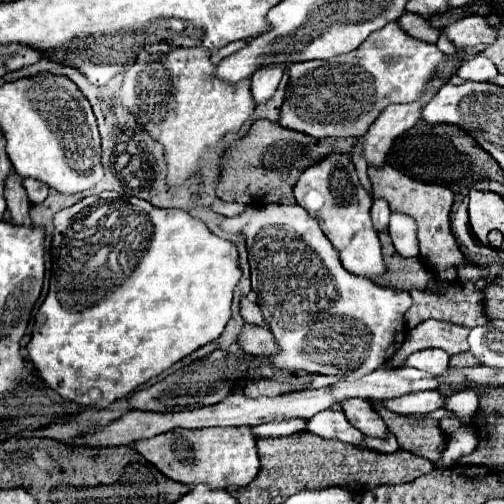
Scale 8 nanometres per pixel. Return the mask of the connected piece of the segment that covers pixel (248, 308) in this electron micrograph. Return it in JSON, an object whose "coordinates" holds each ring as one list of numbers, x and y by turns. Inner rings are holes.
{"coordinates":[[246,296,240,300,240,314,242,314,244,322,248,322,248,324,254,324,254,326,266,326,266,328,268,328,266,320,262,318,260,308,258,308,254,302,250,302]]}

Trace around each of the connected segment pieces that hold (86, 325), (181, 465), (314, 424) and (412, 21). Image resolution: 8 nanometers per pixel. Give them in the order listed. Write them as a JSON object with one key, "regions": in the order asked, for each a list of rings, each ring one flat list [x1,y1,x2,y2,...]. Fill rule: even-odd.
{"regions":[[[102,192,96,196,88,196,80,200,78,204,60,210,54,216,54,242,52,242,52,256,54,256,54,276,50,282,50,292,46,300,42,302,34,328,32,328,32,364,36,368,36,374,40,380,54,392,58,392,64,400,72,400,78,404,96,409,107,408,114,400,124,398,132,390,136,390,140,384,148,382,150,378,156,378,160,372,182,360,184,356,192,354,200,346,216,340,226,322,230,320,230,306,232,306,232,290,238,284,242,272,238,268,238,252,236,246,228,240,222,240,214,236,208,226,196,218,192,218,184,210,176,208,156,208,146,200,140,198,116,198,114,192],[144,228,152,228,152,234,148,238,148,246,144,250]],[[230,426,230,428,174,428,172,432,152,436,134,444,148,462,152,462,164,476,180,484,196,486,206,484,210,490,224,490,228,486,248,486,260,470,256,436,252,436,250,426]],[[324,410,308,420,308,430,320,438,336,438,348,444,362,444,364,436,346,420,342,410]],[[404,12,400,18,398,18,398,24,414,38,418,40,424,40,424,42,430,42,430,44,436,44,440,32,430,26,428,18,420,16,420,14,410,14,410,12]]]}

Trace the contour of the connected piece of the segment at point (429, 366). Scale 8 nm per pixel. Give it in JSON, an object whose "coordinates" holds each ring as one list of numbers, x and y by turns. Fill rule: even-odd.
{"coordinates":[[431,348,412,353,405,360,405,365,440,376,440,372,448,370,448,360,450,356,444,350]]}

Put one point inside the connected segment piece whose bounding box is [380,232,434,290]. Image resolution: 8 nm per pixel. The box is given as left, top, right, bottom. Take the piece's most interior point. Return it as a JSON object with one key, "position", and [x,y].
{"position":[402,273]}

